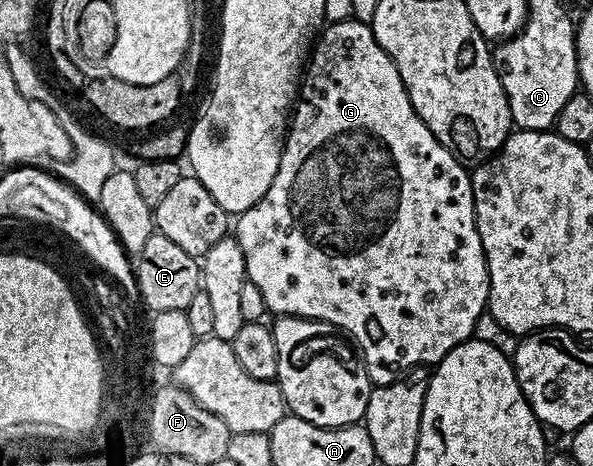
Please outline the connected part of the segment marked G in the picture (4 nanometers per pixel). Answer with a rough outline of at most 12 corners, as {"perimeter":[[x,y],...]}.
{"perimeter":[[328,23],[234,238],[373,368],[473,338],[469,168]]}

